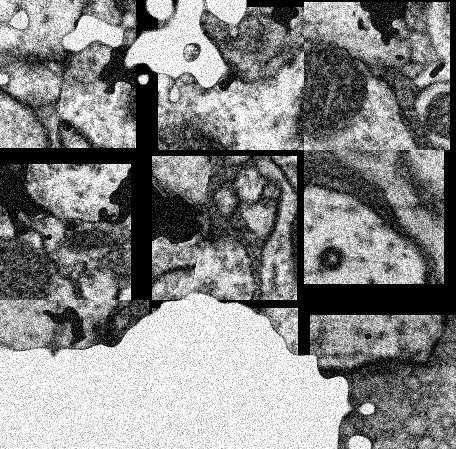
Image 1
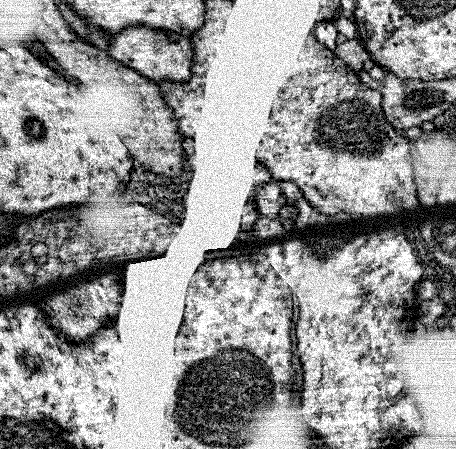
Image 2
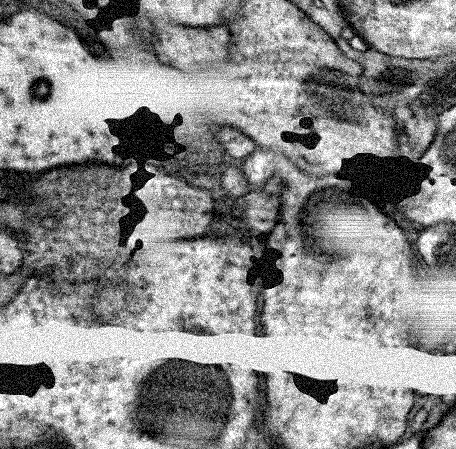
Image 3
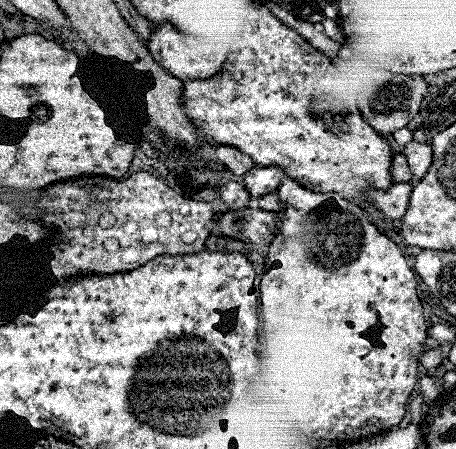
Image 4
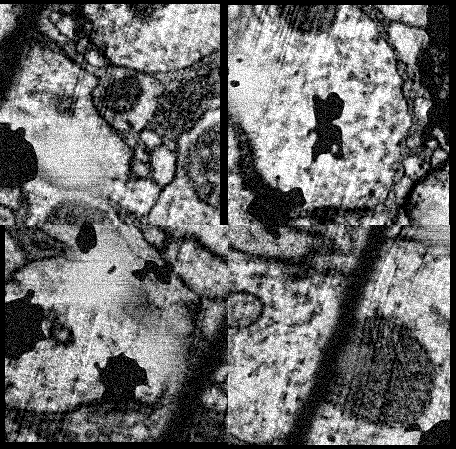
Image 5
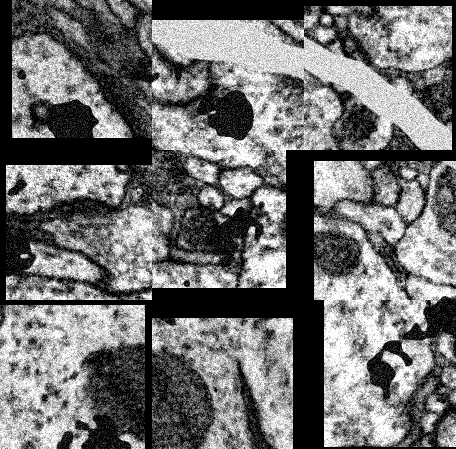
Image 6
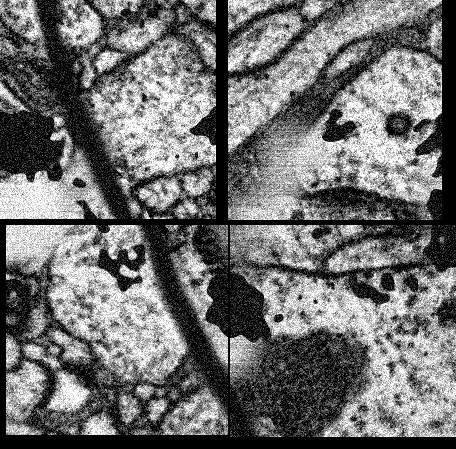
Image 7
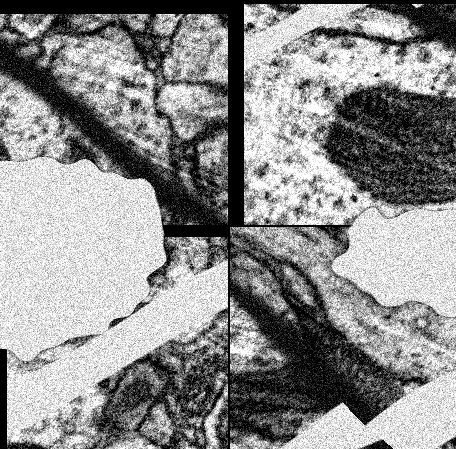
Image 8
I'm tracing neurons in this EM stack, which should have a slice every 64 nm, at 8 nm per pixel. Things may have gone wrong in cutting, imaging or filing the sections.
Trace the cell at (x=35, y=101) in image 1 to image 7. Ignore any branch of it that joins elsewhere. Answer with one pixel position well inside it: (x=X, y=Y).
(x=257, y=45)

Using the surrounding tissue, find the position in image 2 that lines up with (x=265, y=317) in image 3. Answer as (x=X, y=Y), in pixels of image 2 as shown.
(x=301, y=333)

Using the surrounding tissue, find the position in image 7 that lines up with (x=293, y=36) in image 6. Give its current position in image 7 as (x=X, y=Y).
(x=131, y=50)

